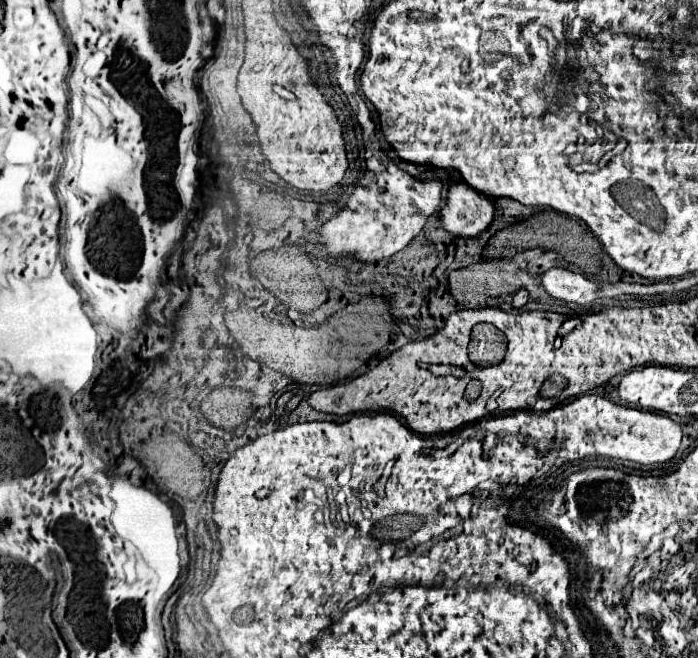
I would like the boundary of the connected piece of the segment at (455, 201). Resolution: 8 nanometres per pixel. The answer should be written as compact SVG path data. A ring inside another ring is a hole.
M450 182L446 206L438 218L446 232L478 238L494 220L494 200L464 182Z

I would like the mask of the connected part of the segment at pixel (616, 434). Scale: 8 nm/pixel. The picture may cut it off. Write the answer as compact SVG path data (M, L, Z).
M582 394L574 398L574 402L544 412L542 416L552 416L552 438L548 442L552 450L558 450L558 460L554 464L556 468L564 462L586 456L608 456L650 466L672 460L682 440L680 424L668 416L618 406L596 394Z

